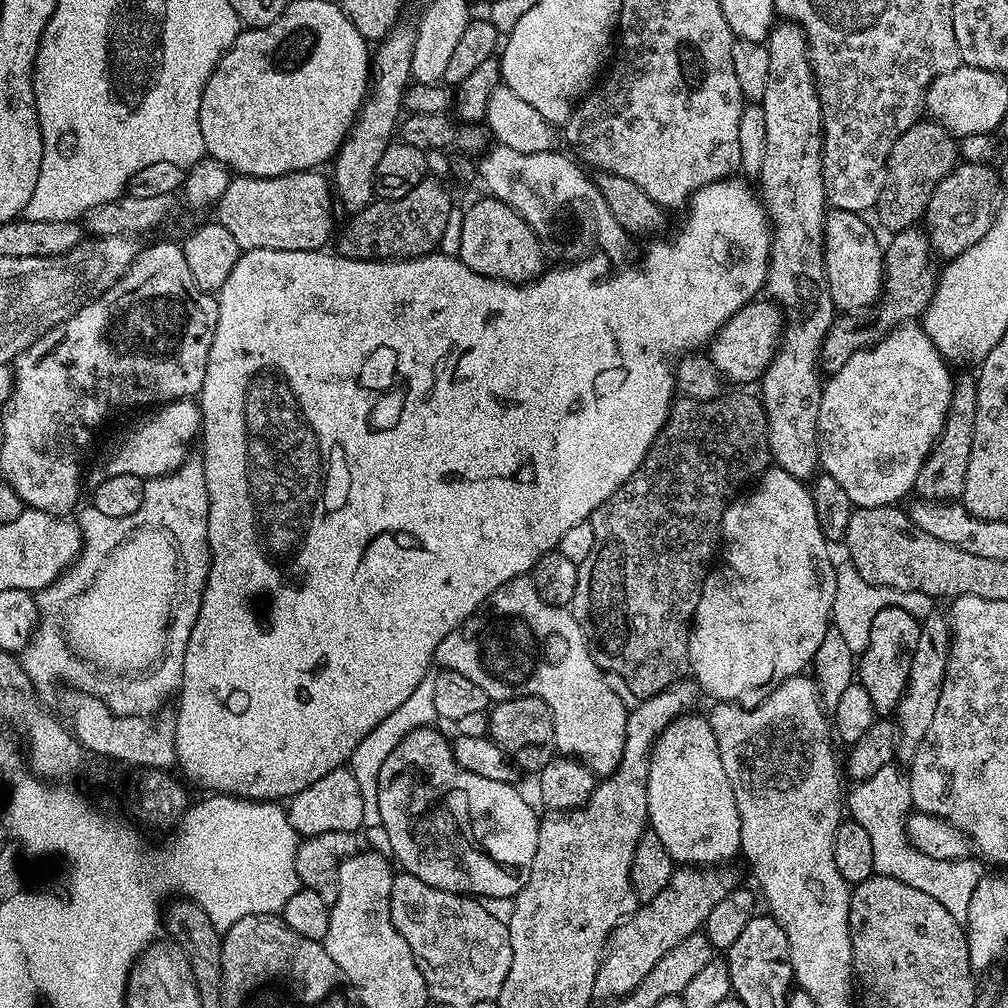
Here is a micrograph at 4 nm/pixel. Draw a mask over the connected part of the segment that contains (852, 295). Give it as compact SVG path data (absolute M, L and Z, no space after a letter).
M841 208L829 211L824 217L824 261L826 278L830 286L830 298L841 313L863 313L879 301L884 287L884 249L881 241L876 241L870 225L859 212L847 212Z

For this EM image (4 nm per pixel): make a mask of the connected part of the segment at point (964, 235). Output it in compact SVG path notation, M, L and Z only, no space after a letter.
M957 163L955 168L938 182L926 213L926 231L933 253L941 261L952 260L958 254L970 250L990 230L996 217L1002 181L992 164Z

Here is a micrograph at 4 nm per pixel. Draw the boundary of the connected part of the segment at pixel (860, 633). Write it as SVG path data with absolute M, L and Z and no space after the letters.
M842 560L837 563L835 580L835 598L832 607L832 626L840 631L850 650L859 654L869 644L873 616L881 607L896 607L906 610L917 620L924 620L936 608L935 599L921 591L898 591L895 588L878 587L868 583L851 561Z

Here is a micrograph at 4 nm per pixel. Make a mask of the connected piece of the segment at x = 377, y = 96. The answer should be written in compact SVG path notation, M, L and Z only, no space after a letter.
M397 22L384 35L383 40L375 45L374 55L370 60L370 87L364 104L348 131L348 137L336 152L331 165L331 179L334 181L334 196L349 214L360 213L374 199L372 179L378 170L378 161L386 154L388 145L393 143L398 132L398 121L402 116L404 92L412 80L410 62L414 54L416 24Z

